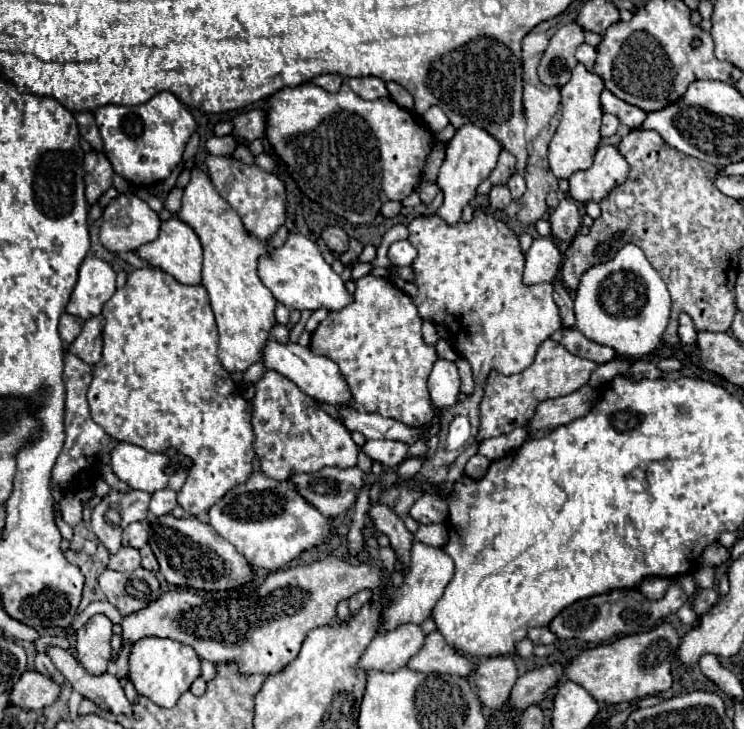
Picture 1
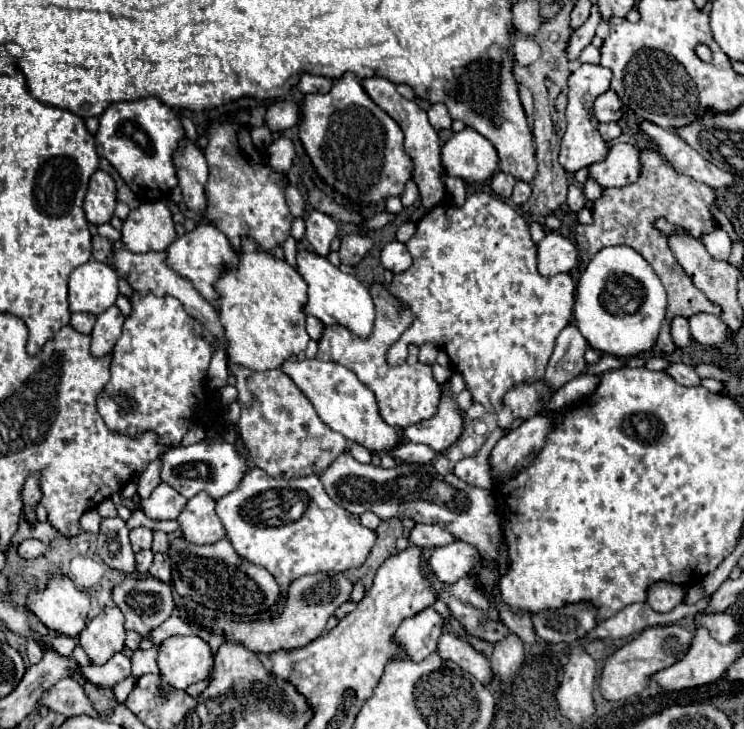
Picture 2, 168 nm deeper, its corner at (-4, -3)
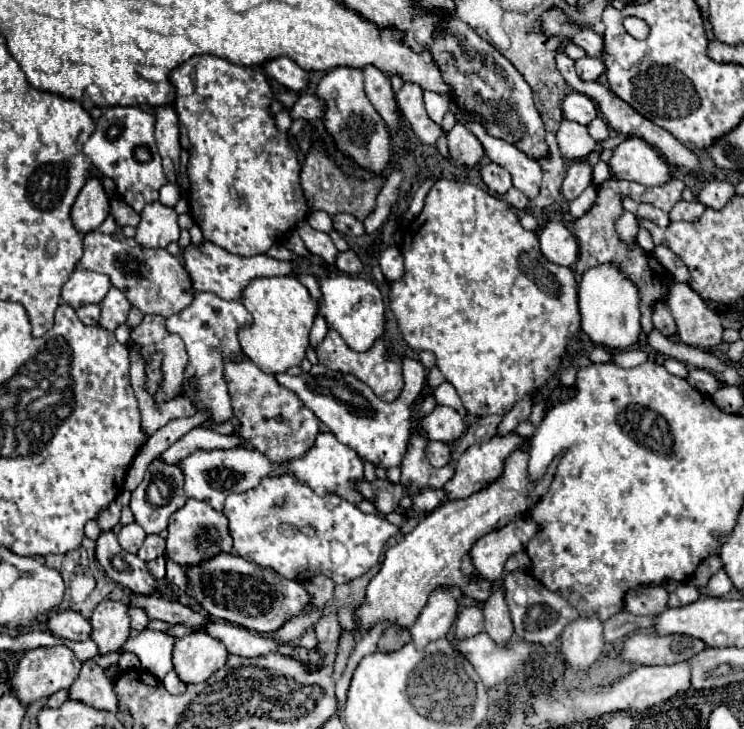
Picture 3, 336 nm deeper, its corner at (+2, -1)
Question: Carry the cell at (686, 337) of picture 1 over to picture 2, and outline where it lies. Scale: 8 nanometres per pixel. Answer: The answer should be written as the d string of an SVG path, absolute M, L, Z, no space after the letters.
M675 317L671 323L671 335L677 347L687 347L693 339L689 333L689 321L685 317Z

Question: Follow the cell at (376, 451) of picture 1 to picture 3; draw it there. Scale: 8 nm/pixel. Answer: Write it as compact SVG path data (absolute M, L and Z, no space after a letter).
M431 441L427 447L427 459L433 467L445 467L451 463L451 447L443 441Z

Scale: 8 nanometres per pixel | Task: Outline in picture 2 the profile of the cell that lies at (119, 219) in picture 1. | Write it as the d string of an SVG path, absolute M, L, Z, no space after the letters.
M163 201L141 203L133 209L121 227L121 249L131 253L165 251L175 239L175 223Z

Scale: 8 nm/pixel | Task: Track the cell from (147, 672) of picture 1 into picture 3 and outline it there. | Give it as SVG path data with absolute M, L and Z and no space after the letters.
M199 631L177 639L173 649L175 671L185 683L207 681L227 663L227 657L227 647L219 639Z

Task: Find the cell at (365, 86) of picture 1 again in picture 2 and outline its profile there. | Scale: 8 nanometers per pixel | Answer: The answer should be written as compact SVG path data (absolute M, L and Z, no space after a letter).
M369 77L369 79L363 79L361 81L365 93L387 113L391 115L399 127L403 129L405 133L405 151L411 155L413 159L413 181L417 183L419 187L419 193L421 193L421 203L423 207L427 209L433 209L435 205L439 205L443 199L445 199L445 185L441 181L441 173L443 173L443 167L441 167L441 139L439 135L435 135L435 129L431 127L429 119L427 119L427 113L425 109L421 109L417 105L417 101L409 101L405 97L401 97L395 89L395 85L383 77Z

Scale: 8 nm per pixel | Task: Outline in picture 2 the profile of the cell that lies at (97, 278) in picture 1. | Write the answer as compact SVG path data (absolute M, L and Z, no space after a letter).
M101 261L79 265L69 277L69 309L71 313L101 315L119 295L117 273Z

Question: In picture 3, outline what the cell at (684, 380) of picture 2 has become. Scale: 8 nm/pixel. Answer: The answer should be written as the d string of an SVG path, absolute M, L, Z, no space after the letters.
M691 369L689 377L687 377L687 383L697 387L697 391L701 391L703 395L713 395L717 389L725 387L723 381L719 381L713 373L709 373L705 369Z

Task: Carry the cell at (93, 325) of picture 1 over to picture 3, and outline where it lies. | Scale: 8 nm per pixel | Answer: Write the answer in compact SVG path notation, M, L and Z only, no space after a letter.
M111 287L109 293L105 295L105 299L101 301L101 319L99 319L99 323L105 329L115 331L119 325L123 325L127 321L127 315L129 315L131 307L133 305L125 297L125 293L119 291L117 287Z

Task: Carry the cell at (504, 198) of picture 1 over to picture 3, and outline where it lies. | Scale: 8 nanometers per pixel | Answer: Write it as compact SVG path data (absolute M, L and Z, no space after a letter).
M487 163L487 165L481 169L481 177L483 177L483 183L485 183L491 191L495 191L495 193L499 193L499 195L505 195L505 193L513 187L511 175L509 175L501 165L497 165L497 163Z

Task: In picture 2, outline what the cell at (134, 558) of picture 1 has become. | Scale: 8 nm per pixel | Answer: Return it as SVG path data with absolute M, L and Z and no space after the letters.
M139 551L135 555L135 561L137 561L137 573L147 573L151 567L151 561L153 561L153 553L151 551Z

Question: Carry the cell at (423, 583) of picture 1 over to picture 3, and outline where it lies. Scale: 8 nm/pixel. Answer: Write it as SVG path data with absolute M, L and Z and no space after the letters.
M517 519L503 529L483 535L471 549L475 569L489 581L499 581L505 575L505 563L511 555L525 551L527 543L539 533L535 519Z

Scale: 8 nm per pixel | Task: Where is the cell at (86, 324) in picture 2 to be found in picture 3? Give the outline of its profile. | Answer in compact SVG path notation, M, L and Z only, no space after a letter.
M97 303L95 305L83 305L77 309L77 315L85 325L97 325L99 315L101 315L101 305L97 305Z

